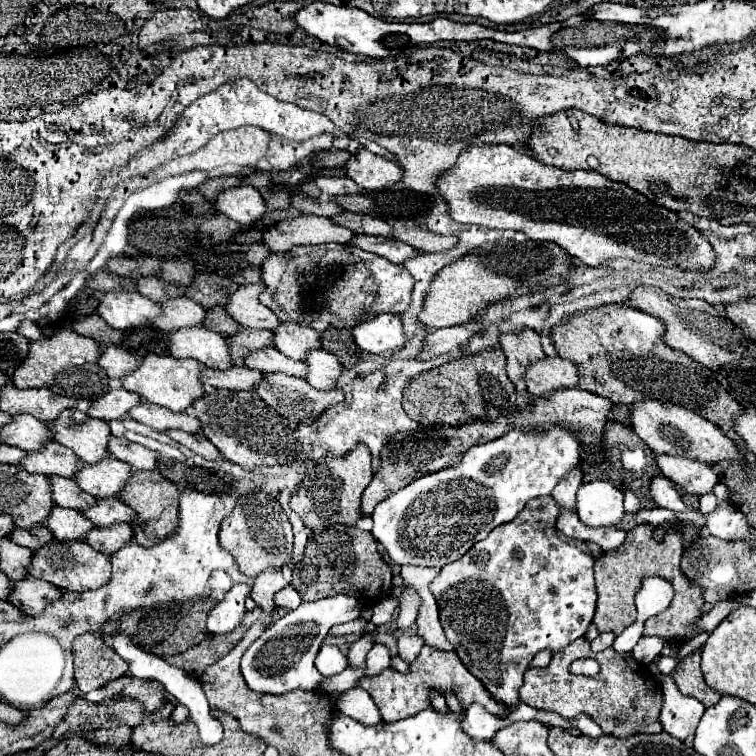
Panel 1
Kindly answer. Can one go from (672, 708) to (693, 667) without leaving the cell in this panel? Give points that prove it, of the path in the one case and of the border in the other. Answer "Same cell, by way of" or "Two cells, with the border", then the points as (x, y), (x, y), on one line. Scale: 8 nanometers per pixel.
Two cells, with the border (672, 675), (678, 690), (682, 694), (697, 698), (707, 707)

